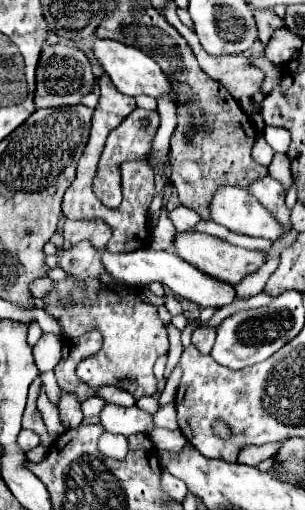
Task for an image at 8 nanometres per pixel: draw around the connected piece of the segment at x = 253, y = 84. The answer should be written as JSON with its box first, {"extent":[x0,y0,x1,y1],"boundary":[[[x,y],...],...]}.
{"extent":[166,18,264,116],"boundary":[[[166,18],[167,21],[178,31],[185,40],[188,40],[190,48],[194,50],[194,56],[198,58],[200,68],[220,82],[228,92],[234,96],[234,100],[240,104],[240,108],[252,116],[250,112],[250,100],[254,92],[260,90],[260,82],[264,82],[264,74],[252,66],[252,58],[246,56],[212,56],[206,54],[206,50],[200,46],[195,32],[188,30],[186,26],[176,18]]]}

